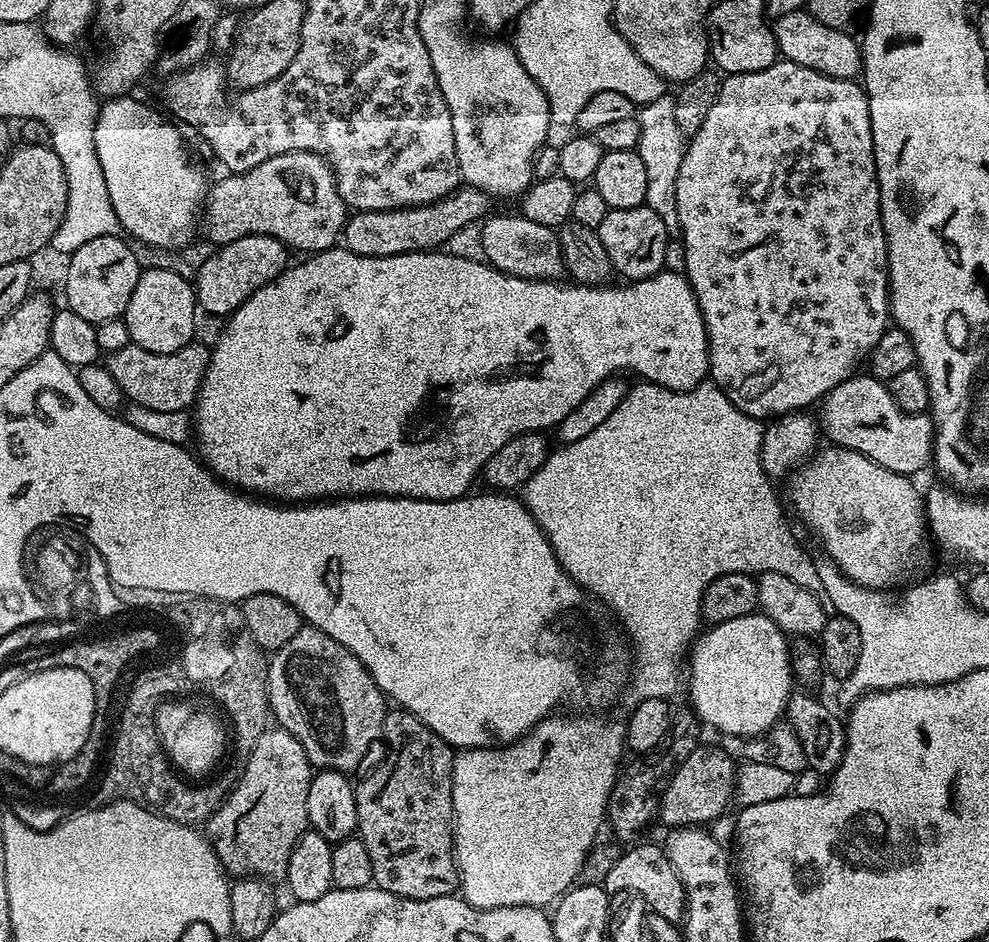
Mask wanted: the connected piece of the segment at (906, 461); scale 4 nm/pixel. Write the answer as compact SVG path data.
M875 378L856 379L844 380L823 396L818 415L823 435L825 432L833 445L861 452L878 466L886 466L886 470L894 470L903 476L911 477L912 472L929 467L934 443L931 415L915 416L899 408L888 392L885 381Z

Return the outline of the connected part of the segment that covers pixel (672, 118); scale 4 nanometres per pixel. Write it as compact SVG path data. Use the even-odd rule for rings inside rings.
M670 94L659 96L637 113L639 122L639 142L636 151L646 169L646 200L645 205L654 210L666 226L669 237L677 237L680 232L678 212L676 208L676 184L678 172L684 161L686 142L684 135L676 123L675 97Z

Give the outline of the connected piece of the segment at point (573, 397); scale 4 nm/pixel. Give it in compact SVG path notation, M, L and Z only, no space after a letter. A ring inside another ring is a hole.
M343 246L327 248L324 252L304 258L301 264L293 263L285 268L280 276L275 276L269 284L254 290L254 294L250 294L250 298L246 298L246 302L242 302L242 306L238 306L238 310L234 310L231 316L227 317L225 324L228 325L225 326L224 333L217 338L216 345L214 343L211 345L208 369L200 383L200 392L196 395L194 440L200 443L201 453L199 452L199 455L208 471L237 490L243 490L249 494L263 494L276 502L320 502L325 498L359 498L362 496L405 496L419 500L457 500L459 496L465 495L471 489L468 487L471 486L472 479L475 476L477 479L484 463L494 454L498 454L498 450L502 450L502 446L506 446L506 442L510 442L515 436L521 436L523 432L543 433L544 428L555 429L564 421L566 414L570 414L591 394L593 388L597 388L604 380L613 379L617 374L624 374L620 372L633 372L641 381L662 384L666 388L673 388L675 392L689 392L691 388L699 388L709 375L707 328L704 325L704 315L698 306L694 290L688 284L687 275L661 270L644 280L620 282L617 288L575 282L564 284L565 282L555 280L527 280L517 276L508 276L506 273L498 271L497 268L493 268L483 259L471 260L468 256L451 256L450 253L444 251L448 250L407 252L397 256L359 256Z

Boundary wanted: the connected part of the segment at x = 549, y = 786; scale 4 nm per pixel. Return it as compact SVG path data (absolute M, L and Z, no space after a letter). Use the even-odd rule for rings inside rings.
M553 714L540 720L521 740L506 744L503 748L466 748L455 753L452 761L452 851L456 857L459 895L475 908L530 906L543 909L551 905L577 883L578 877L584 871L588 853L597 843L596 835L600 832L600 823L605 823L612 787L622 772L620 755L626 752L626 728L621 721L619 724L616 720L607 720L604 717L607 715L604 714L560 715L564 714Z

